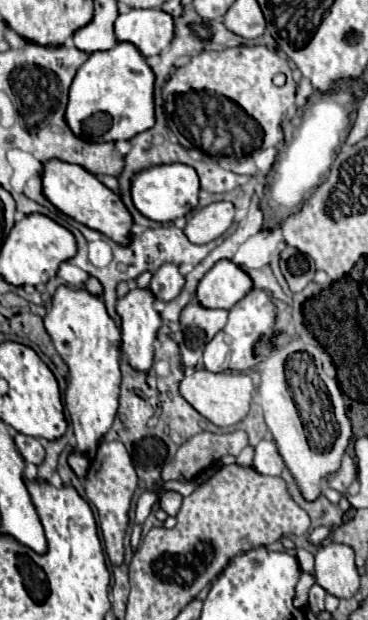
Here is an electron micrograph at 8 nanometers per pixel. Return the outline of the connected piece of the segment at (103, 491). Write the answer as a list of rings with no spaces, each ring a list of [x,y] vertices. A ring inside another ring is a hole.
[[[121,441],[101,443],[85,477],[85,493],[89,503],[93,503],[99,513],[99,525],[101,525],[101,533],[105,541],[105,551],[113,567],[121,567],[125,561],[123,539],[125,539],[125,531],[129,523],[129,505],[131,505],[135,487],[137,487],[137,473],[125,445]]]

